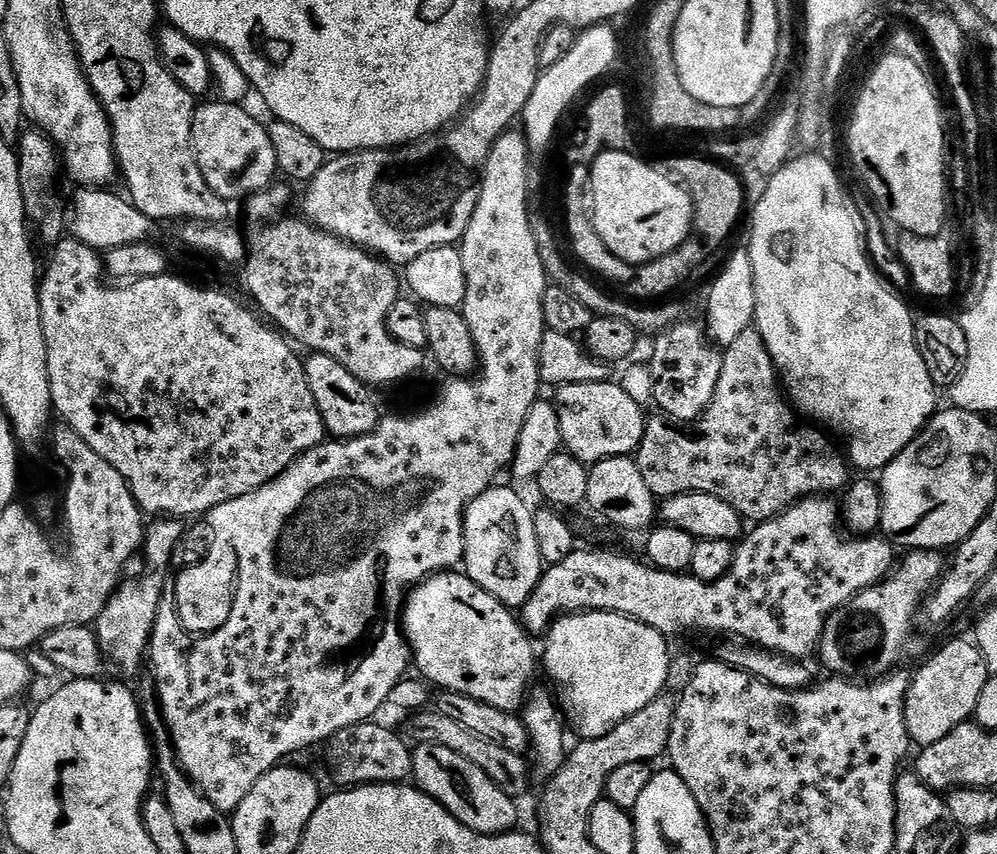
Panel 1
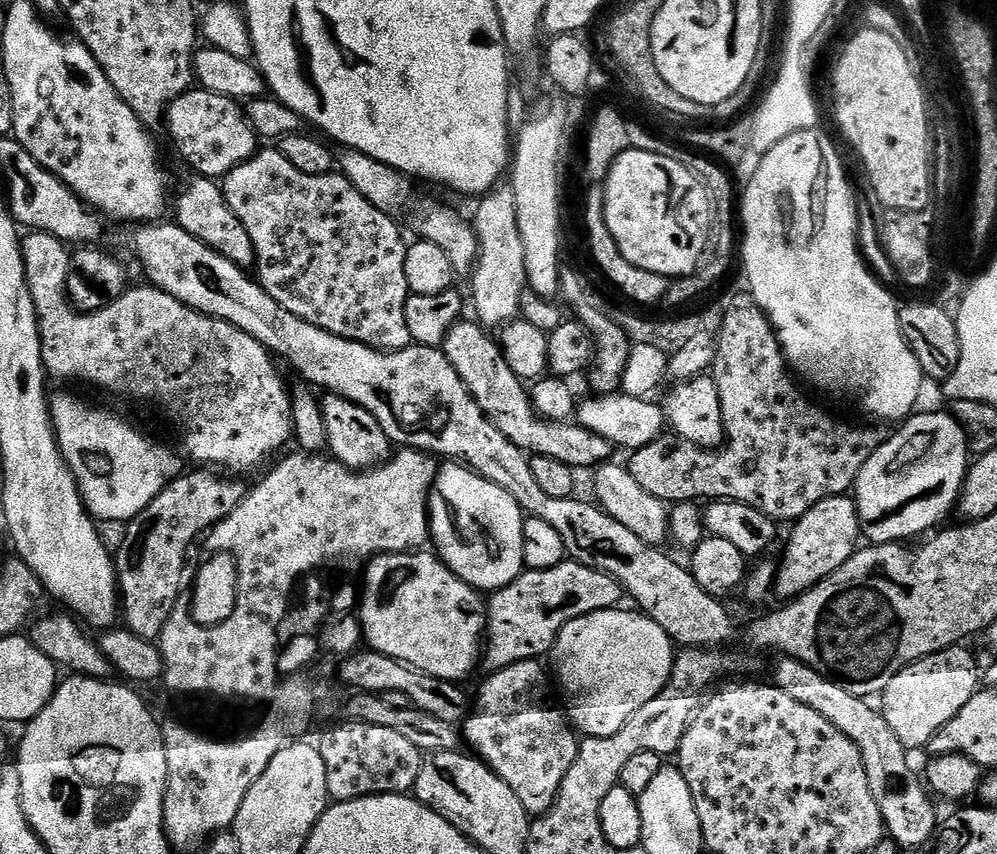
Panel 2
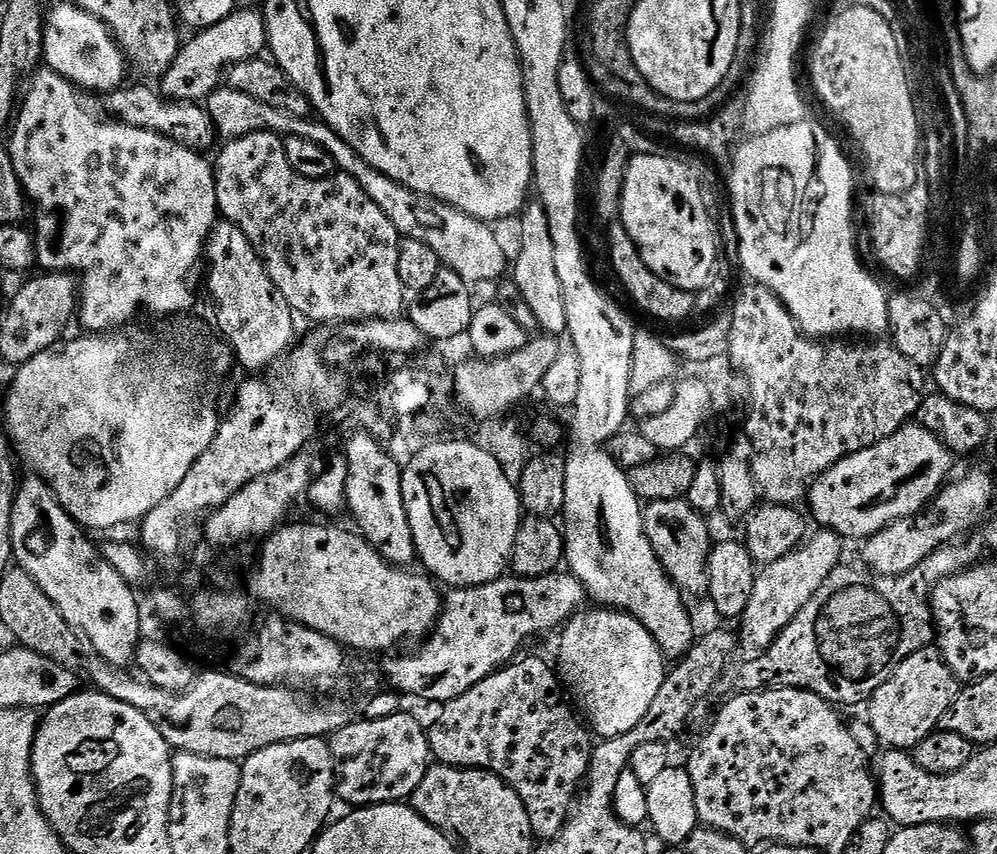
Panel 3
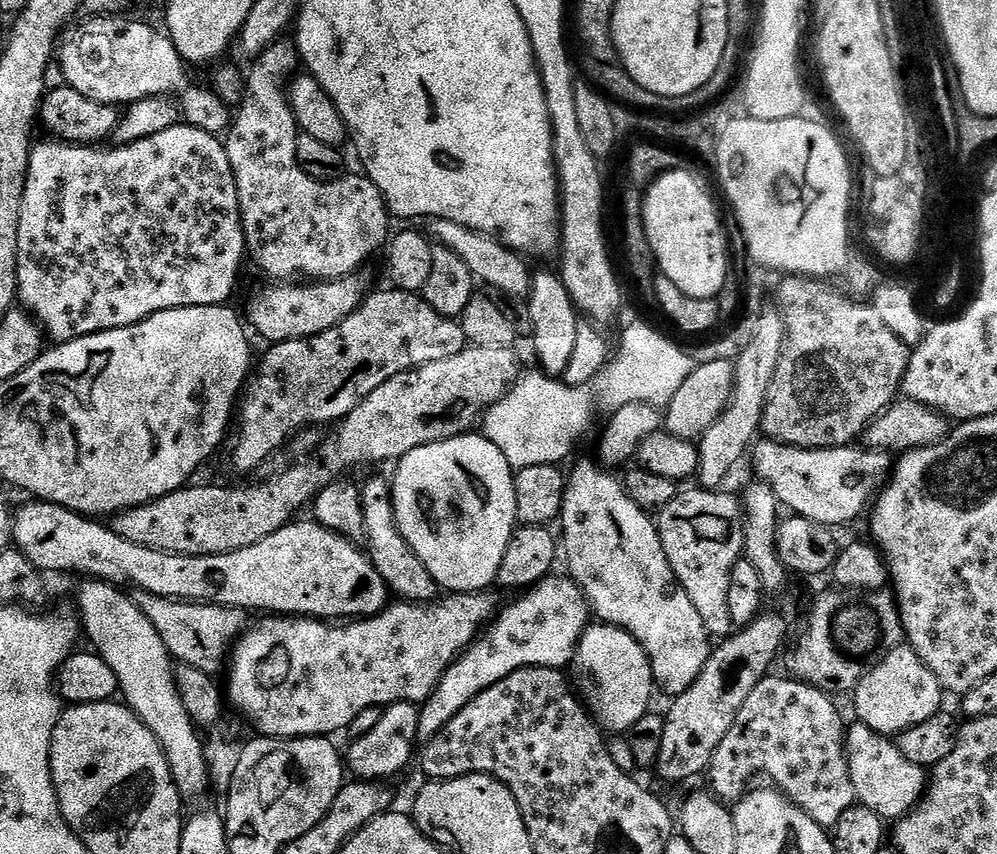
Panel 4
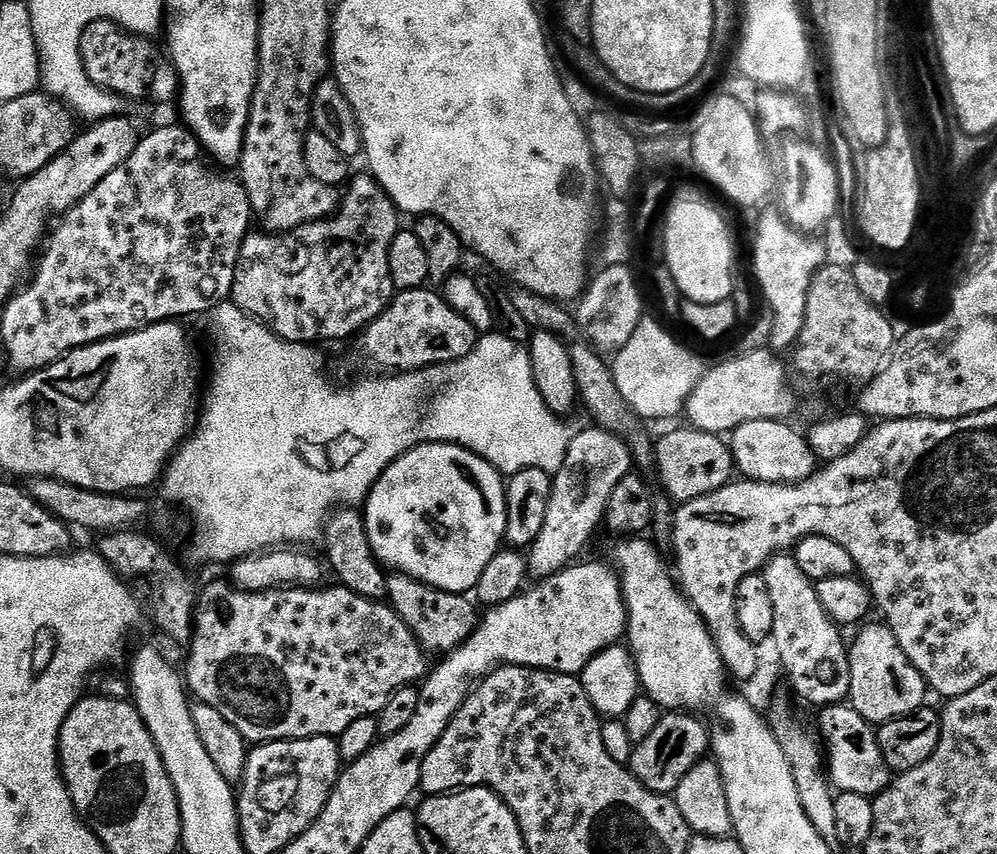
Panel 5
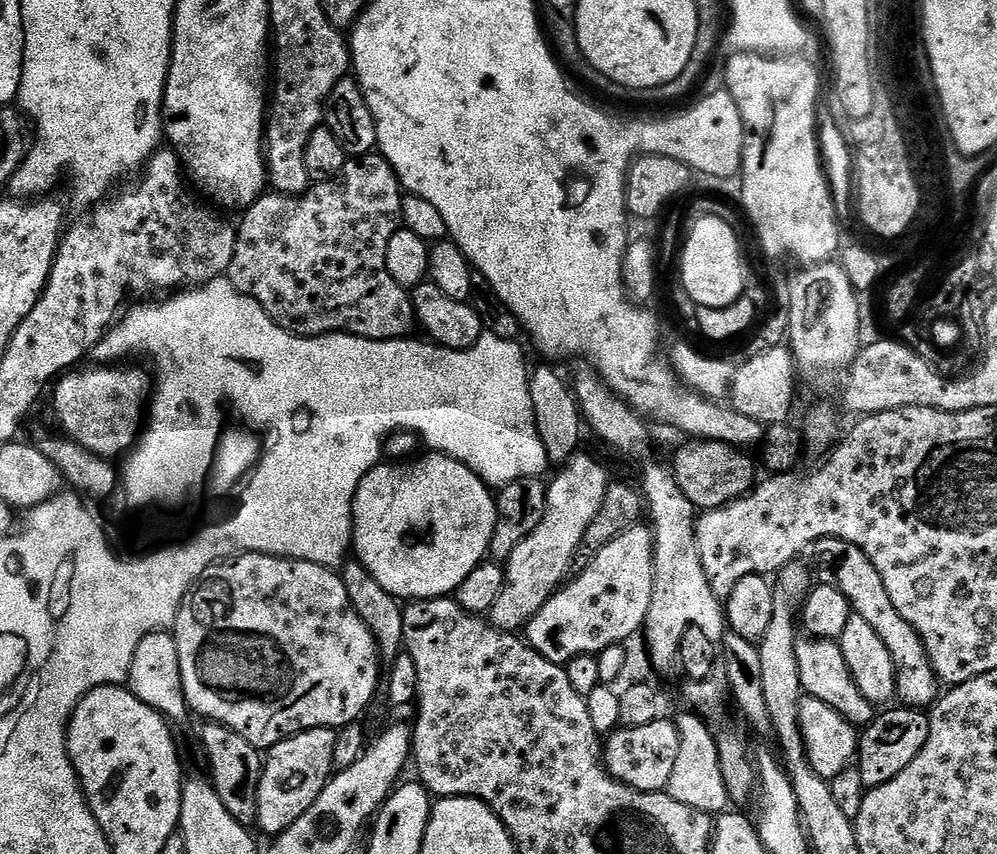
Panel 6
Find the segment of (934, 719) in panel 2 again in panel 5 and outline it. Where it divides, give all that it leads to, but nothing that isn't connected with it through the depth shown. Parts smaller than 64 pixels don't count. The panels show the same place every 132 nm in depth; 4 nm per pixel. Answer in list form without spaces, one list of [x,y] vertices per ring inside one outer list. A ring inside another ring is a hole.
[[[865,623],[859,629],[861,632],[850,640],[848,700],[851,708],[862,714],[866,723],[879,726],[903,716],[916,715],[917,710],[925,707],[927,700],[924,699],[930,696],[930,689],[922,674],[910,662],[910,658],[906,658],[902,646],[898,646],[898,638],[894,638],[887,623],[872,623]]]

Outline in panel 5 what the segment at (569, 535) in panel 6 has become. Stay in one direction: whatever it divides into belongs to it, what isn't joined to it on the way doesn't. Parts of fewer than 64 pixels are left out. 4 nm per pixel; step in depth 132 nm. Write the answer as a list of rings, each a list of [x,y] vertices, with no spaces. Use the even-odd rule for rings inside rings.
[[[588,426],[585,432],[577,431],[573,435],[562,470],[552,476],[546,526],[542,526],[542,534],[538,534],[526,552],[529,577],[543,578],[562,572],[579,557],[576,555],[591,542],[604,515],[609,515],[608,503],[610,494],[614,494],[614,486],[630,475],[633,468],[632,449],[623,435],[599,426]]]

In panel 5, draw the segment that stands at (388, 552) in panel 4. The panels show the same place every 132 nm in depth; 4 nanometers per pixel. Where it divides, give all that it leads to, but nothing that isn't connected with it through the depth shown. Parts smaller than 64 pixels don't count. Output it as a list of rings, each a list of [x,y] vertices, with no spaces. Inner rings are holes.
[[[392,574],[388,577],[387,603],[400,615],[402,622],[410,626],[418,642],[429,654],[447,654],[472,637],[478,623],[478,612],[476,616],[477,605],[468,599],[467,595],[443,592],[403,574]]]

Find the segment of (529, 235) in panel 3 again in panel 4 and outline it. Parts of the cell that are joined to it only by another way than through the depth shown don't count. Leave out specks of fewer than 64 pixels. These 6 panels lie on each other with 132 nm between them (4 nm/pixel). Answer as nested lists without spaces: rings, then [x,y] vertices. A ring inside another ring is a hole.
[[[533,271],[531,275],[532,287],[529,288],[526,297],[532,319],[530,343],[532,343],[533,350],[536,351],[537,362],[541,364],[537,365],[547,375],[558,378],[563,375],[566,366],[570,364],[571,355],[574,354],[574,348],[577,345],[578,326],[582,320],[563,280],[555,271]]]

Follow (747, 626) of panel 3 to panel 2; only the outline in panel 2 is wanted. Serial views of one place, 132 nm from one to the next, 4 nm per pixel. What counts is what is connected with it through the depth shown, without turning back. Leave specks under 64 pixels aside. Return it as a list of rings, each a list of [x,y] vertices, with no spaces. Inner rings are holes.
[[[851,495],[831,496],[818,506],[806,510],[800,520],[791,525],[788,549],[778,560],[778,575],[775,587],[780,592],[781,601],[787,602],[809,592],[815,584],[821,584],[838,566],[842,566],[861,547],[862,525],[856,501]]]

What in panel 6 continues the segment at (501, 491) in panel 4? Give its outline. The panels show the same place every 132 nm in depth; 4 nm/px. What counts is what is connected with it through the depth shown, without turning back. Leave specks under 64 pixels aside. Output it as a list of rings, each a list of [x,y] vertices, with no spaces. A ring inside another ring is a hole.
[[[439,454],[427,455],[424,457],[421,455],[411,462],[381,462],[377,464],[375,468],[368,471],[366,478],[362,478],[352,503],[352,548],[355,559],[359,560],[362,566],[366,566],[366,570],[370,570],[370,574],[374,574],[374,579],[377,580],[378,586],[382,586],[382,590],[386,590],[401,602],[437,600],[439,596],[451,597],[456,588],[462,586],[462,582],[466,582],[466,574],[470,574],[470,570],[474,570],[474,566],[485,563],[490,538],[494,534],[496,525],[496,496],[493,489],[485,484],[484,479],[454,458]]]

